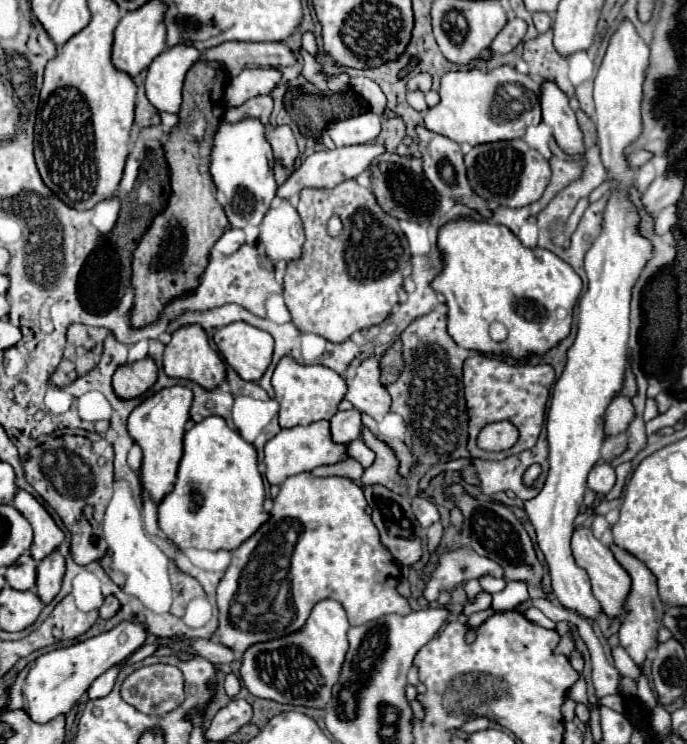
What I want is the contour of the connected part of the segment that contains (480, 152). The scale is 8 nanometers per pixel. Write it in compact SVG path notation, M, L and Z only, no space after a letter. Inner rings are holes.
M522 140L474 146L464 156L464 164L468 170L472 190L492 206L508 206L508 208L528 206L542 196L544 188L550 182L550 164L542 158L538 150L526 146Z

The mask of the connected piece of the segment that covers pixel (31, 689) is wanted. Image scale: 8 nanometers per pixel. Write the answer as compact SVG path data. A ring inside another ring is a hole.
M124 620L110 632L82 640L68 648L48 652L30 662L24 676L18 674L16 682L10 686L8 708L24 708L34 722L50 722L58 714L70 712L70 708L80 700L80 696L100 674L130 658L144 644L144 640L146 624L142 620Z

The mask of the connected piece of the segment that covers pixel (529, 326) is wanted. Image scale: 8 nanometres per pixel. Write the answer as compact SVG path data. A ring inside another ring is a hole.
M456 220L442 226L438 232L438 248L442 250L446 266L432 282L432 288L446 298L448 334L462 348L524 360L532 354L546 354L570 334L572 310L582 290L582 278L554 252L544 248L526 248L506 226L474 220ZM492 322L502 322L508 328L508 338L504 342L494 342L490 338L488 328Z

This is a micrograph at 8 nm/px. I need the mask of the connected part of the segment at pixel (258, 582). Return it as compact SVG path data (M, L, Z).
M310 472L296 474L280 484L280 494L278 500L274 498L270 520L234 550L232 562L218 584L216 600L220 624L216 632L224 646L242 656L252 644L276 640L304 628L312 608L328 598L342 604L350 626L366 624L384 614L406 616L412 608L396 590L400 576L400 562L384 548L384 544L380 544L378 528L372 524L370 514L366 514L364 492L358 484L344 476L316 478Z

